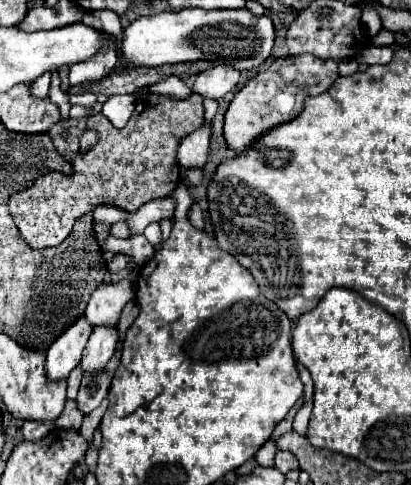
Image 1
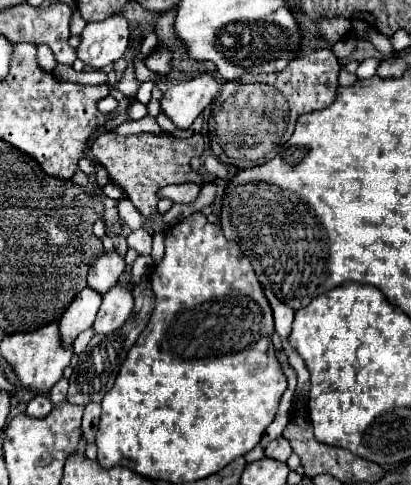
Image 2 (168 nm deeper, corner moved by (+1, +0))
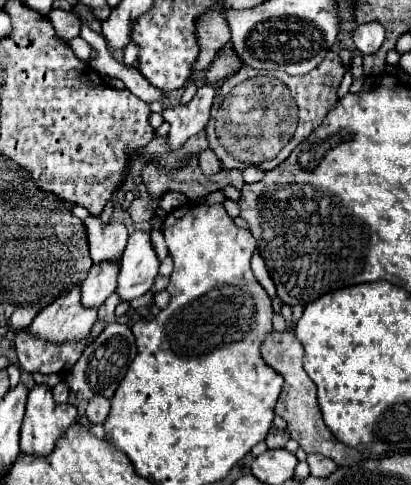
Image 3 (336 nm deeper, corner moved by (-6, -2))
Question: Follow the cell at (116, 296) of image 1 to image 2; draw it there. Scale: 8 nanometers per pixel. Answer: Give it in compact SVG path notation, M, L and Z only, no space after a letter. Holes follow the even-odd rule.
M115 251L113 253L105 253L89 269L87 287L95 289L101 295L105 295L117 283L117 279L123 273L123 269L125 269L123 257L119 257Z

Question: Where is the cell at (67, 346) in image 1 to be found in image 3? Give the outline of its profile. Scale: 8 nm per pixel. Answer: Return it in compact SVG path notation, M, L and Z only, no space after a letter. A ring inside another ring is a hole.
M94 263L92 271L82 283L82 303L84 307L98 309L110 293L116 291L120 265L118 263Z

